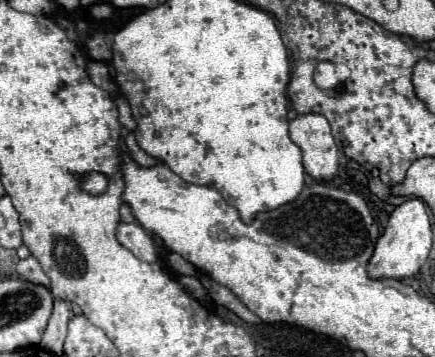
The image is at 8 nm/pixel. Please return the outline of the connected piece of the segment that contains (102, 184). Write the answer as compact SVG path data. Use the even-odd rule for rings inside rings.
M94 172L94 174L86 174L82 178L82 190L90 192L90 194L100 194L100 192L106 190L106 186L108 186L108 180L102 174Z

